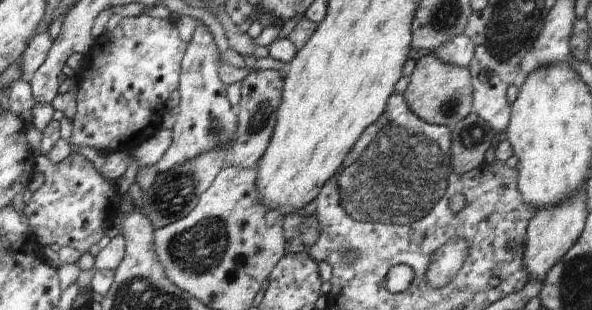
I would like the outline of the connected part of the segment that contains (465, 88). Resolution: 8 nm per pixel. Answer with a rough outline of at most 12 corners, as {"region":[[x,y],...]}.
{"region":[[416,60],[408,110],[454,128],[472,114],[468,68]]}

